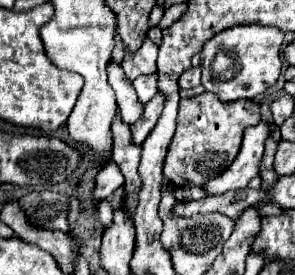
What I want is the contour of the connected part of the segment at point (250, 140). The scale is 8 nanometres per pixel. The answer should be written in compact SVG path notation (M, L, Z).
M268 122L248 126L244 130L242 148L240 148L236 160L230 164L228 170L224 170L222 176L216 176L208 184L204 184L204 190L208 194L224 194L228 190L238 190L238 188L248 186L248 182L260 174L264 144L268 138L270 138Z

